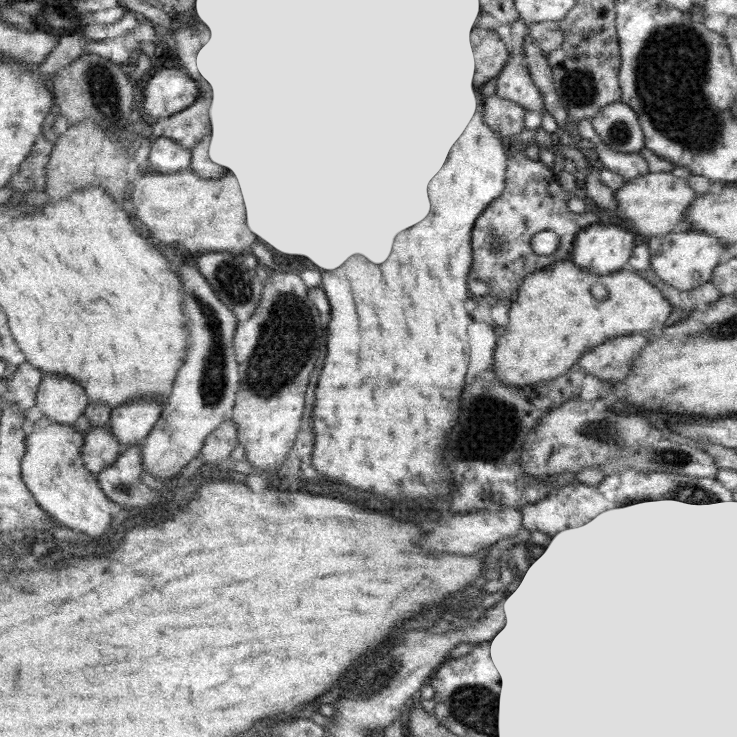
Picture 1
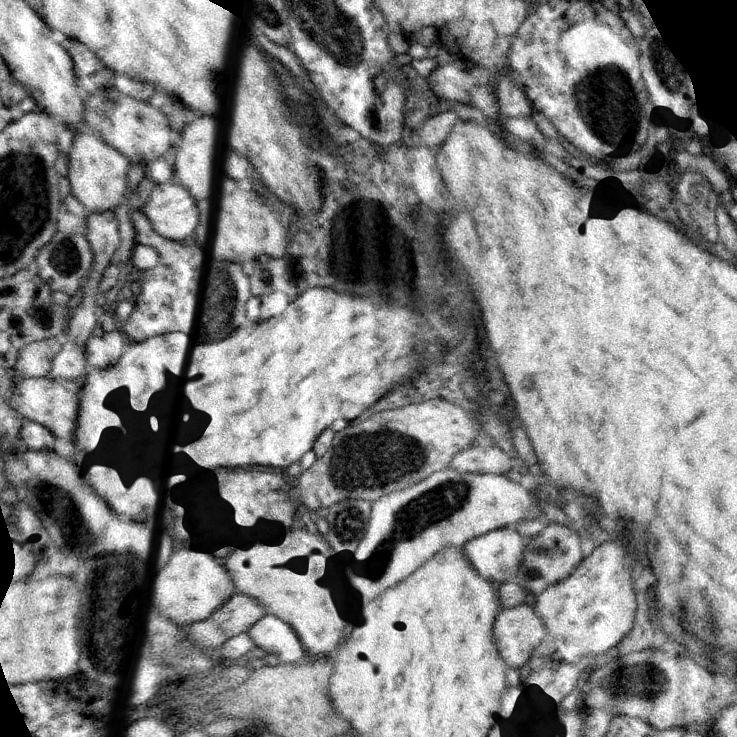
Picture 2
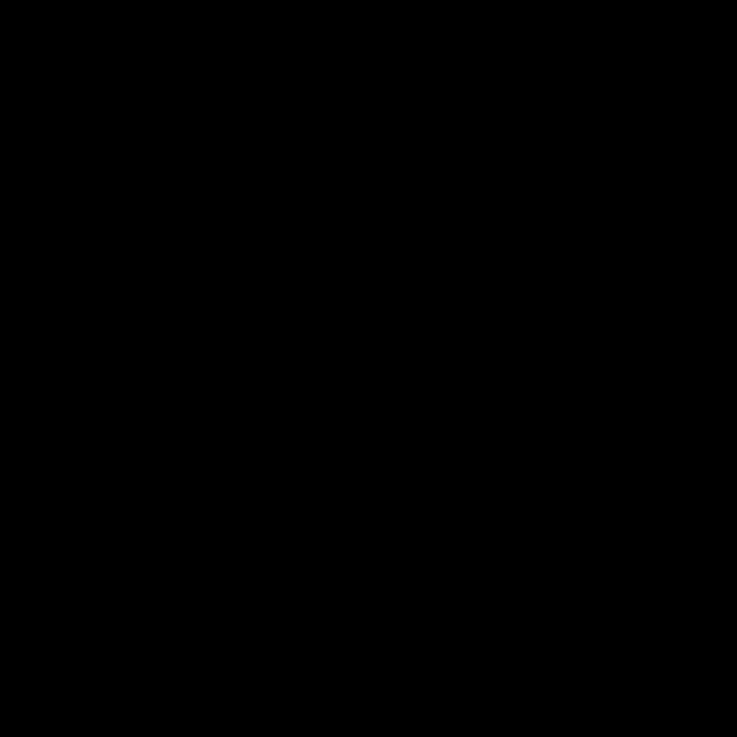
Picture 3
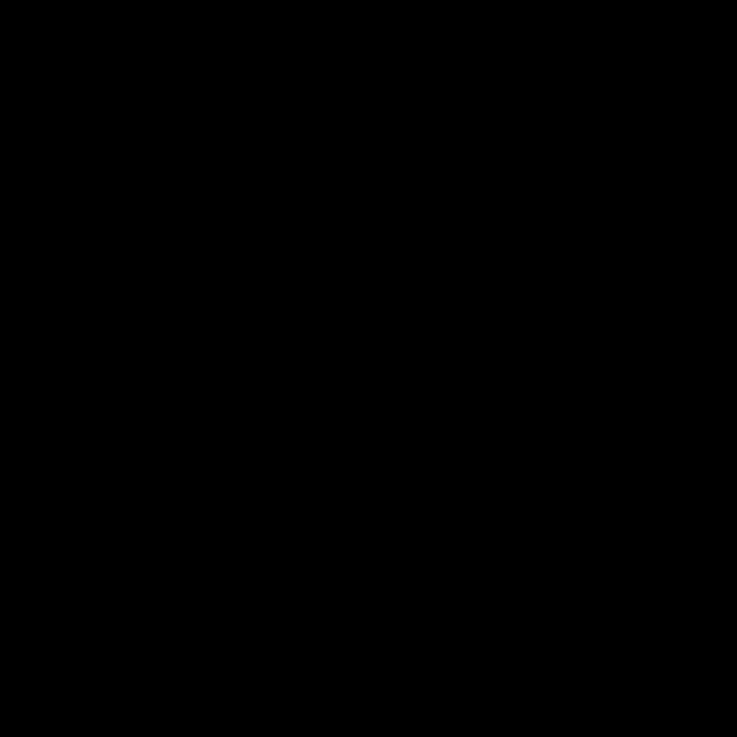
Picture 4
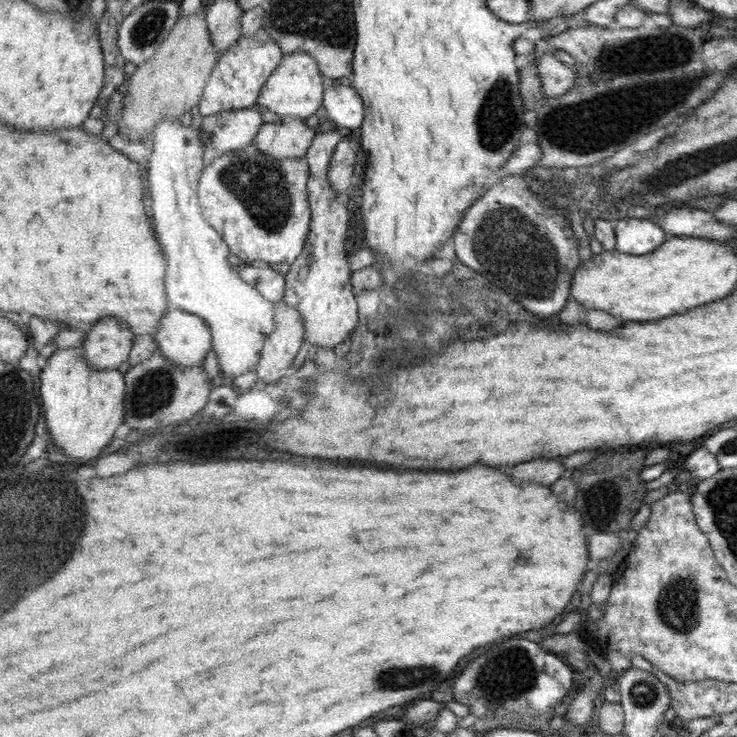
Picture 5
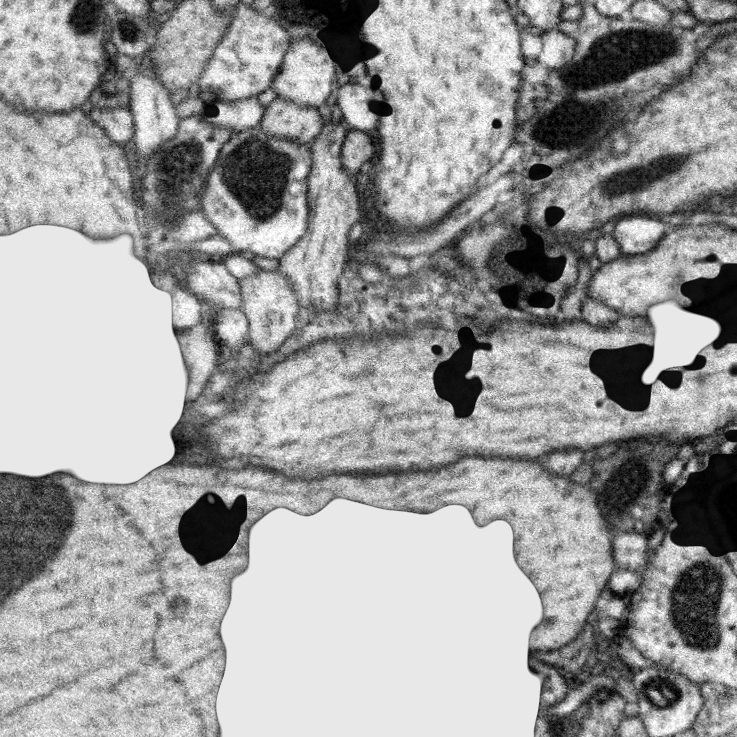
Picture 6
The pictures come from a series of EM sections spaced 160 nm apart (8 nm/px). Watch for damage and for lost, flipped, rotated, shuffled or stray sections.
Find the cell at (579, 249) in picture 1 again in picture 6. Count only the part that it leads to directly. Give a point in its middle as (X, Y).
(636, 236)

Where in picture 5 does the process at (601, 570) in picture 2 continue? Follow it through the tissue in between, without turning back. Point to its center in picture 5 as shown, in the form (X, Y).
(84, 405)

